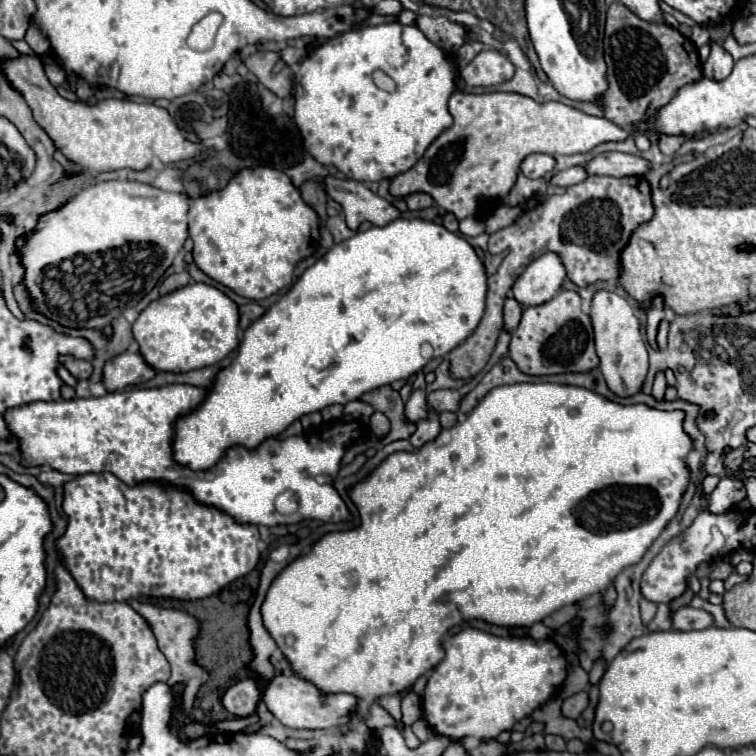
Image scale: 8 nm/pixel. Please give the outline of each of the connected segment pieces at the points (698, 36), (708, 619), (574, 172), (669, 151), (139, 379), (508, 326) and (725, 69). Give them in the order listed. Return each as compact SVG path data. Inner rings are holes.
M695 25L693 33L691 33L691 41L700 48L710 40L709 30L706 25Z
M681 607L671 615L673 629L677 631L691 631L691 629L707 629L713 625L713 617L703 609L693 607Z
M571 167L571 169L555 173L551 177L551 185L555 185L555 187L569 187L569 185L575 185L575 183L583 181L585 177L587 177L587 173L585 173L583 167Z
M661 137L661 141L657 141L661 153L665 155L675 155L675 151L683 145L685 141L681 141L681 137Z
M121 353L117 357L111 357L103 367L103 385L109 393L121 391L129 385L145 383L155 375L155 369L151 369L145 359L139 353Z
M513 297L505 301L503 319L505 319L505 331L507 333L513 333L513 329L517 329L519 321L521 321L521 313L523 313L523 307Z
M711 43L711 55L709 61L703 65L703 75L713 77L713 81L723 81L733 71L733 59L731 55L717 43Z

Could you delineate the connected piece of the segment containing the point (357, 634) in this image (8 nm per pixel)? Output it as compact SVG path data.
M515 383L491 389L465 421L443 429L437 441L429 441L419 451L391 453L367 479L349 489L349 497L359 511L361 523L347 531L323 535L313 549L291 561L271 583L261 605L263 625L283 651L285 661L295 675L313 681L321 693L353 693L357 697L357 719L369 713L369 707L383 695L399 695L431 671L441 659L441 637L453 625L469 619L481 619L499 627L531 627L543 621L563 605L571 605L603 591L617 573L637 563L661 529L675 517L681 495L689 483L685 455L693 449L691 439L683 433L681 411L657 411L645 405L619 405L605 397L573 385L557 383Z

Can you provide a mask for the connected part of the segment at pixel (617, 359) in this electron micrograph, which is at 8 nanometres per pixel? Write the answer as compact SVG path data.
M597 291L591 307L591 323L595 331L595 349L599 355L599 369L607 381L607 387L621 399L633 397L643 389L647 377L647 349L639 331L633 303L615 291Z

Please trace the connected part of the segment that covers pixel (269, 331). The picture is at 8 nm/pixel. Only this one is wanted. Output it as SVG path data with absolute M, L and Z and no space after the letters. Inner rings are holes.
M397 219L385 227L371 227L367 231L359 231L351 239L345 239L345 241L333 245L315 265L305 269L305 273L295 281L295 285L285 295L281 295L273 307L269 307L257 321L253 321L245 329L243 339L237 347L237 355L233 357L233 361L227 367L219 369L219 373L209 389L209 397L205 397L205 405L197 405L197 409L193 409L193 413L189 413L189 417L181 417L181 421L177 421L177 429L173 435L173 459L179 465L193 469L193 471L211 469L213 465L217 465L217 461L221 461L221 453L225 453L225 449L229 449L229 445L249 445L249 449L253 449L253 445L261 445L261 441L265 441L265 437L277 437L279 433L283 433L295 419L299 419L303 415L323 411L325 407L329 407L333 403L345 405L353 399L359 399L363 393L367 393L371 389L389 385L399 379L409 379L429 359L449 353L453 347L463 343L473 333L473 329L481 321L483 309L485 309L485 295L487 295L485 281L487 281L487 273L485 273L481 259L475 255L475 249L461 235L447 231L443 225L423 221L423 219ZM425 345L429 345L433 351L429 359L427 359L427 355L423 355Z

